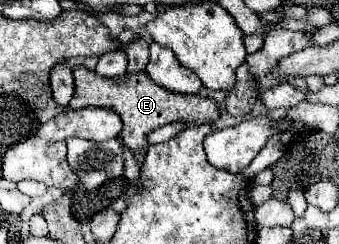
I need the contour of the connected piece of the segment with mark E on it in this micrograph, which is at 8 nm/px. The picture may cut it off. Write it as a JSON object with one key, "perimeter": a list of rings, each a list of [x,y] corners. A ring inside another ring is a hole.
{"perimeter":[[[86,68],[74,70],[74,84],[76,92],[70,102],[70,108],[88,108],[88,106],[102,106],[114,110],[122,122],[122,142],[132,152],[146,152],[148,148],[148,132],[172,124],[172,122],[184,122],[184,124],[202,124],[202,122],[216,122],[220,118],[218,104],[212,98],[200,96],[200,94],[174,94],[166,88],[160,88],[146,72],[140,74],[126,74],[122,78],[100,78],[96,72]]]}

